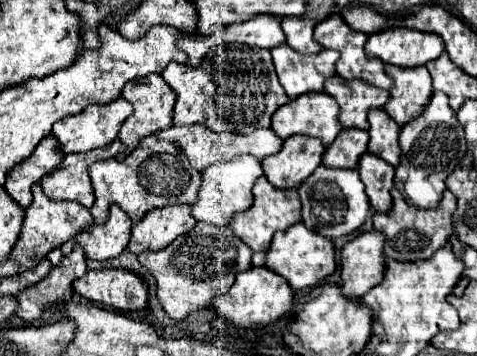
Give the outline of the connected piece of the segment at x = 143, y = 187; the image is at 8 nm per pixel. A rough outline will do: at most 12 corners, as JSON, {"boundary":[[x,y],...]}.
{"boundary":[[155,135],[123,161],[89,167],[91,215],[111,205],[131,221],[195,203],[201,173]]}

